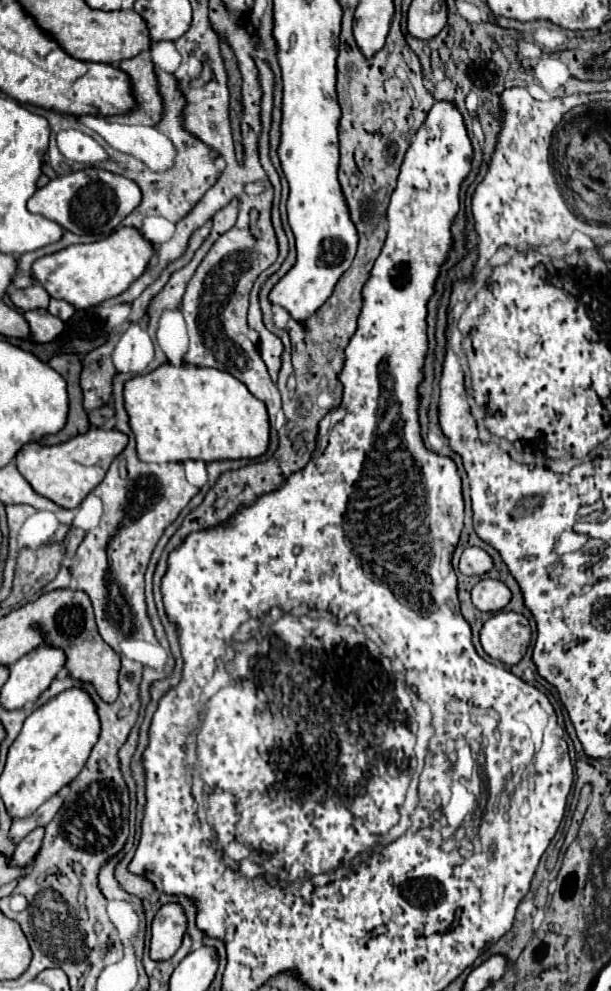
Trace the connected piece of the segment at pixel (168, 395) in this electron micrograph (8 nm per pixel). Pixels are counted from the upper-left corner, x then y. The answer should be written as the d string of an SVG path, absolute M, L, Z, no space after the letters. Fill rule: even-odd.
M165 363L165 365L159 365L155 371L147 373L145 377L133 377L133 379L125 381L123 397L125 397L125 411L129 415L129 427L131 427L133 435L135 435L137 453L139 453L141 461L147 461L147 463L177 461L177 463L181 463L185 459L201 459L201 461L209 463L209 461L217 461L217 459L243 459L243 457L253 459L253 457L259 457L259 455L263 455L267 451L267 445L269 445L269 417L267 417L265 403L259 401L257 397L253 397L249 393L249 389L227 371L219 371L219 369L213 369L213 367L195 367L195 365L173 367L171 363Z

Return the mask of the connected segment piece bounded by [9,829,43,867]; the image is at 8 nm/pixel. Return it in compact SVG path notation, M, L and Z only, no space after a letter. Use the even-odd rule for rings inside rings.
M35 829L33 833L29 833L23 841L17 843L13 855L9 857L9 865L27 867L37 855L37 849L41 849L41 841L43 841L43 829Z

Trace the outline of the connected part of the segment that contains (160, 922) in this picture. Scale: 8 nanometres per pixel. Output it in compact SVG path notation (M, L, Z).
M177 903L163 905L151 923L149 957L153 961L171 959L173 953L181 945L185 929L187 929L187 923L185 923L181 905L177 905Z

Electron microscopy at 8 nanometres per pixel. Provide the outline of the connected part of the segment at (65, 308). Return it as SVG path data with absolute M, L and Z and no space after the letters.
M51 299L51 303L49 303L47 311L49 311L51 315L59 317L61 321L67 321L67 319L75 313L75 309L73 309L67 301L59 301L59 299Z

